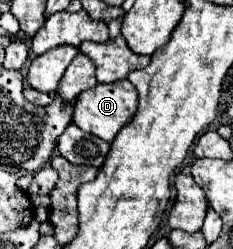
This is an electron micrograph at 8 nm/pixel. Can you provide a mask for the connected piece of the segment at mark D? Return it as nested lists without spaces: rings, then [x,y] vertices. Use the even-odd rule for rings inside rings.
[[[121,79],[121,81],[113,81],[113,83],[99,83],[97,87],[81,93],[75,103],[73,123],[77,127],[81,127],[83,131],[111,143],[115,139],[115,135],[133,119],[135,113],[137,113],[137,91],[131,85],[131,81]]]

